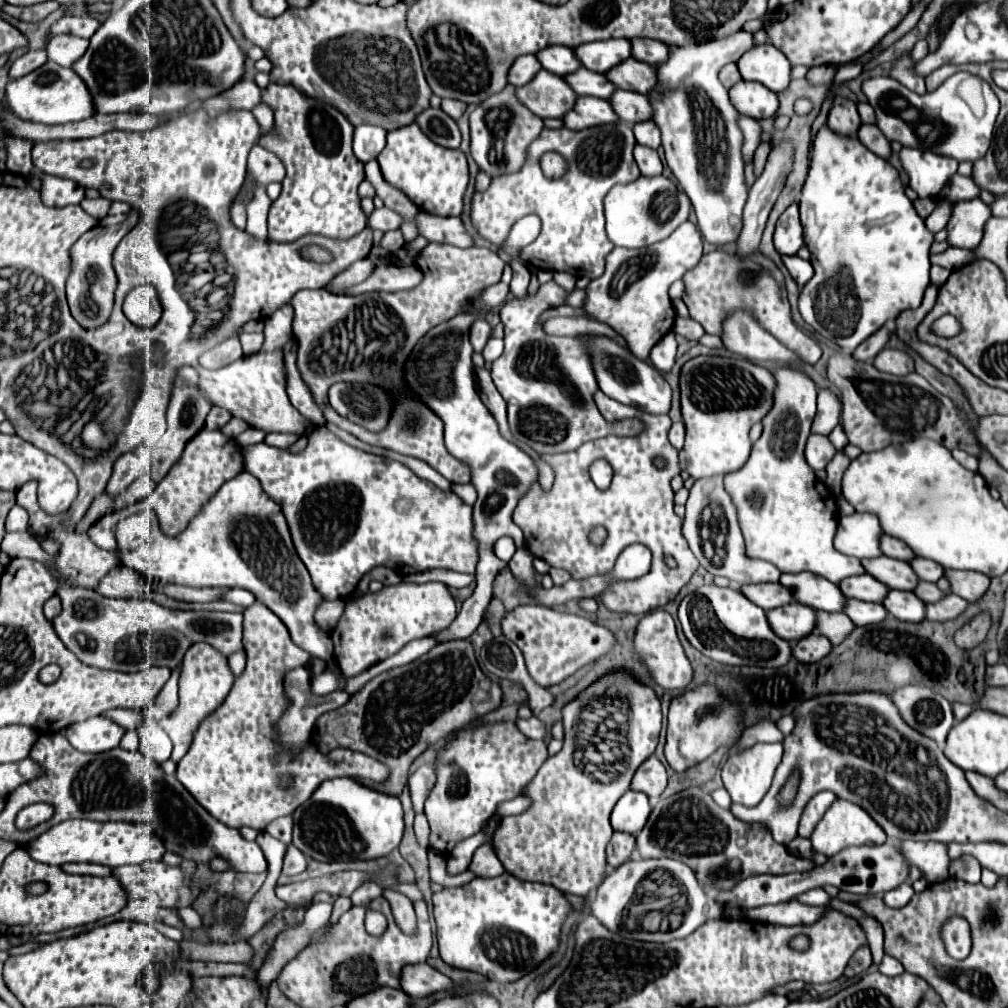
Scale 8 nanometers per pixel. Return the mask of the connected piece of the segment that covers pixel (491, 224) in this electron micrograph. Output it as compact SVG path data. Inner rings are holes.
M626 122L602 124L580 132L560 128L544 128L540 136L528 148L528 160L516 174L494 178L486 192L476 192L472 198L472 222L480 236L502 246L508 230L516 220L528 214L538 214L542 220L542 232L538 240L522 250L522 260L540 270L568 272L576 278L588 276L590 280L602 276L604 260L614 248L604 232L604 208L602 200L616 184L630 184L640 176L634 162L634 134ZM544 152L558 152L566 158L570 170L562 182L546 182L536 160Z

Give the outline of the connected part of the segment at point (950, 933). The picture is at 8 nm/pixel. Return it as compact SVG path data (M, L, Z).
M952 916L950 920L946 920L946 924L942 924L940 928L940 936L946 946L946 952L952 958L962 960L970 954L970 946L972 946L970 926L962 916Z

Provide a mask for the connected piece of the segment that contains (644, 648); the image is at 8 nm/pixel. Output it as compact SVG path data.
M658 608L658 610L652 610L642 616L642 620L636 628L636 634L634 634L634 654L640 658L646 672L650 674L650 678L664 690L686 690L686 686L692 680L694 672L690 666L690 660L686 658L684 648L678 640L674 620L666 610Z

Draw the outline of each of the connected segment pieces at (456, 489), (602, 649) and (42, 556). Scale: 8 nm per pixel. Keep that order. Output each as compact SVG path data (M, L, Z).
M470 482L468 484L452 484L452 492L458 494L466 504L474 504L476 496L478 496L474 484L470 484Z
M544 606L514 608L512 612L508 612L504 616L502 630L504 630L504 636L510 638L522 650L526 668L528 668L528 674L532 676L532 680L544 688L560 684L562 680L566 680L580 668L588 666L594 660L598 660L600 656L608 654L616 644L616 636L608 628L598 626L596 622L592 622L588 618L566 614L566 612L560 614L560 612L556 612L552 608L544 608Z
M6 532L2 540L2 550L8 556L24 556L46 562L46 552L42 550L40 542L28 532Z

